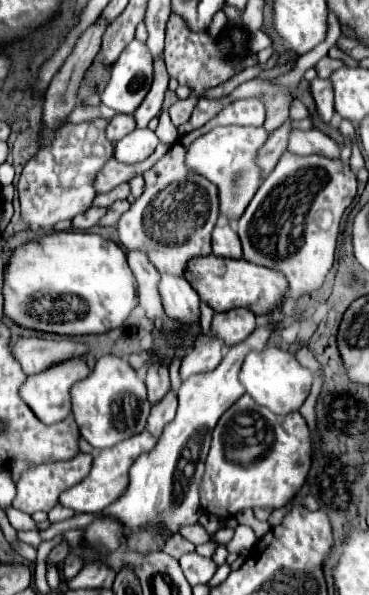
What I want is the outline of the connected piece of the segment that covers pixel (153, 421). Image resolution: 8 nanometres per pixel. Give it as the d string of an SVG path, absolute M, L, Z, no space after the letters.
M169 391L167 399L163 399L163 403L159 403L159 407L151 407L151 415L147 419L147 431L155 439L159 439L163 435L165 425L175 419L175 411L177 411L177 397Z

